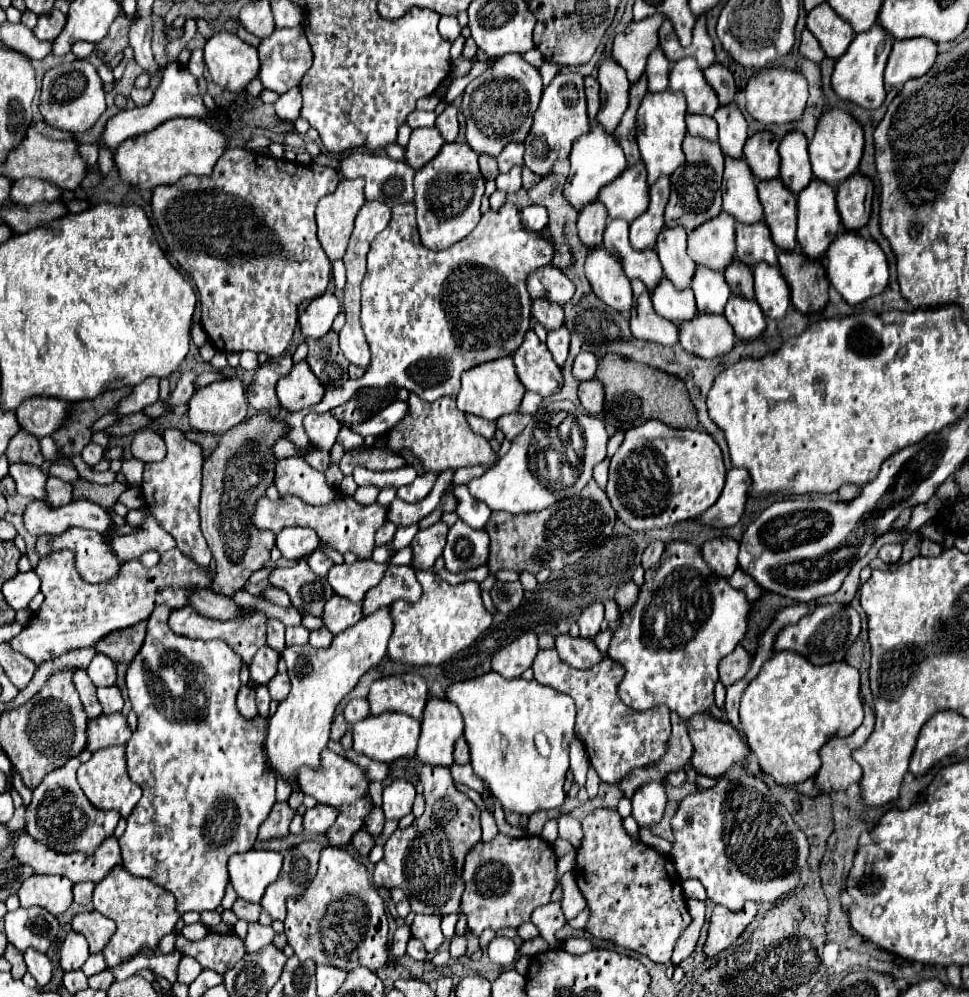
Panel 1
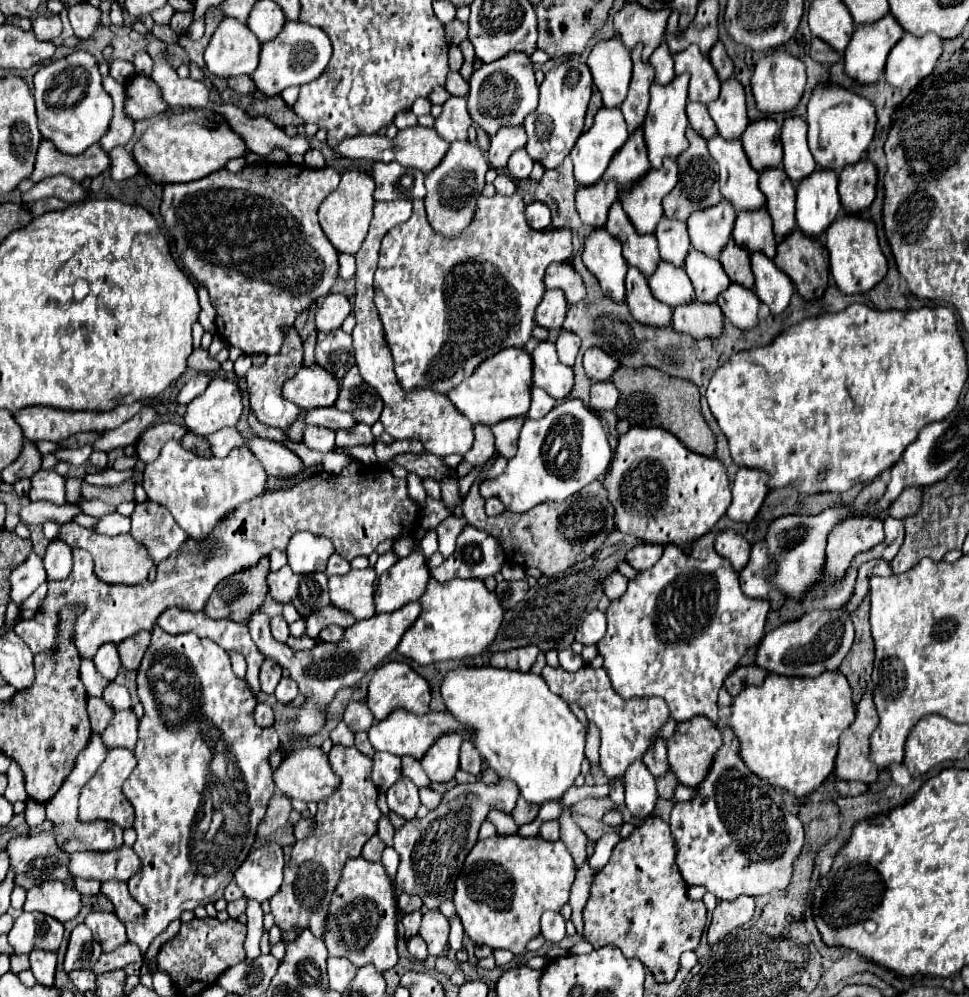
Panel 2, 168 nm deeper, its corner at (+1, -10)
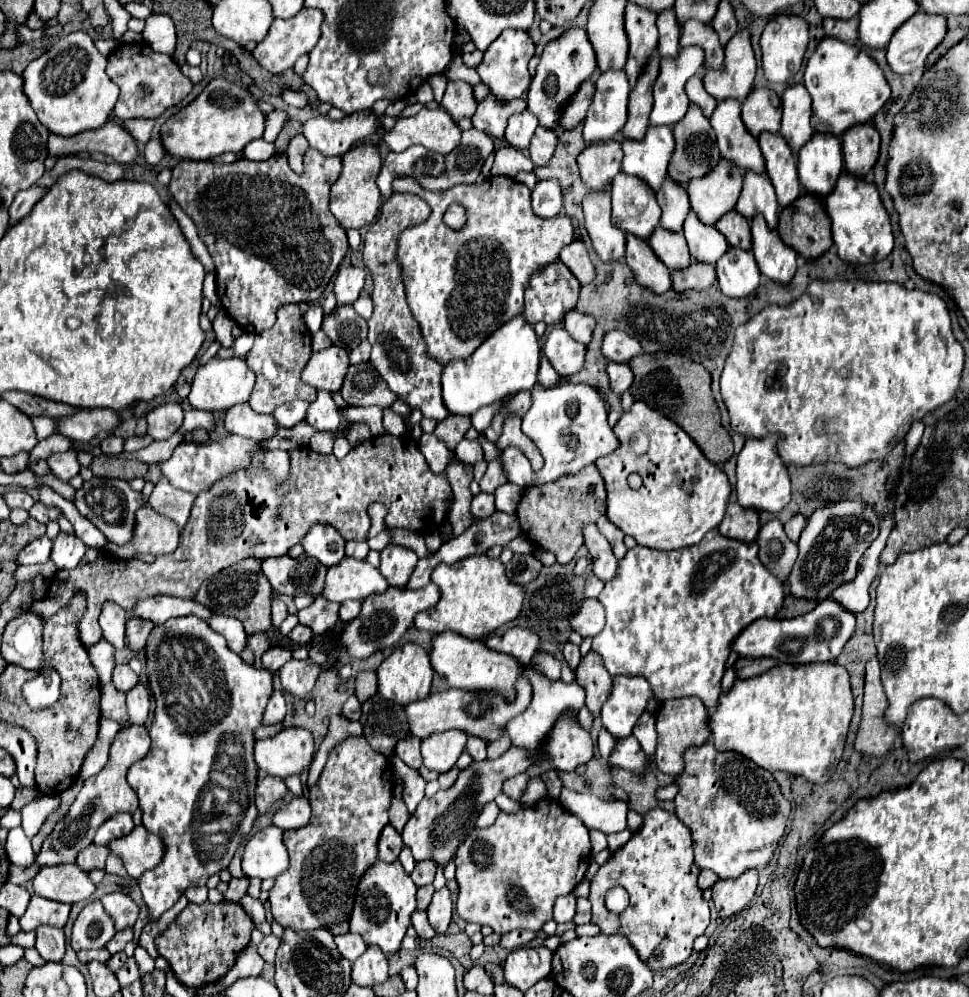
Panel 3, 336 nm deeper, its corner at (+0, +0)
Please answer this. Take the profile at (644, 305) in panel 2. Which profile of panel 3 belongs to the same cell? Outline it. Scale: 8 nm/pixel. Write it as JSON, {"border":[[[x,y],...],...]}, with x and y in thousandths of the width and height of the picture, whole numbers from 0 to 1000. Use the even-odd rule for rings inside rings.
{"border":[[[646,234],[646,262],[656,274],[658,284],[671,288],[675,294],[687,294],[693,288],[689,270],[685,270],[685,264],[673,254],[669,242],[660,242],[660,238],[652,238],[652,234]]]}

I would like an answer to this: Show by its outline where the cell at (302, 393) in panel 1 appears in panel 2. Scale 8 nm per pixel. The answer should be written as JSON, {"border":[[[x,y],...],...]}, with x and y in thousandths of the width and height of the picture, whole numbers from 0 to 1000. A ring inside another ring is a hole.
{"border":[[[329,366],[311,368],[304,378],[292,386],[292,398],[304,404],[309,410],[342,408],[350,396],[350,386]]]}

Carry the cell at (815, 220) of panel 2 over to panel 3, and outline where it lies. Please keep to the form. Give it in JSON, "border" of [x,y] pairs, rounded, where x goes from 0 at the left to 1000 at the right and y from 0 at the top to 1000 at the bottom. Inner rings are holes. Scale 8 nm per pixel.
{"border":[[[840,133],[824,151],[824,178],[832,192],[840,196],[854,196],[871,168],[867,137],[850,137]]]}

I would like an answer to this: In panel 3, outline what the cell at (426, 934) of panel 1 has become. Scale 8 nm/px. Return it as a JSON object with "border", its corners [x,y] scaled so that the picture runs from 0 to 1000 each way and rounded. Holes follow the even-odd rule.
{"border":[[[456,890],[448,896],[446,906],[442,908],[442,922],[450,936],[460,936],[464,922],[466,922],[466,902],[462,890]]]}

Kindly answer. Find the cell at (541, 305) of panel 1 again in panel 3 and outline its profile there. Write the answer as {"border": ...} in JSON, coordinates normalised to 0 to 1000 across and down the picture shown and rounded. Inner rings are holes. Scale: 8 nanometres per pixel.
{"border":[[[578,260],[570,262],[570,266],[561,266],[561,270],[549,274],[543,290],[543,306],[541,306],[541,318],[549,326],[561,322],[561,324],[576,324],[582,320],[582,316],[594,308],[599,296],[599,284],[594,282],[592,274],[588,274],[586,268]]]}

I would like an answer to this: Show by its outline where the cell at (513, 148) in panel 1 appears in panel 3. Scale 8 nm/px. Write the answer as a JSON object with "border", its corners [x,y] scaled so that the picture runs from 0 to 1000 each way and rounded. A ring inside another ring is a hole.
{"border":[[[504,93],[502,99],[497,99],[493,103],[491,113],[487,115],[487,125],[491,129],[495,129],[495,131],[502,131],[508,137],[518,139],[524,117],[530,115],[530,113],[537,113],[541,109],[543,109],[543,101],[541,99],[514,101],[508,93]]]}

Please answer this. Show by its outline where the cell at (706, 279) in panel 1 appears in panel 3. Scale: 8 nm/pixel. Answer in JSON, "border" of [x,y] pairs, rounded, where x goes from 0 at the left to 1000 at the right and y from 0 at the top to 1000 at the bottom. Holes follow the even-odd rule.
{"border":[[[714,212],[706,222],[706,238],[714,260],[724,264],[739,266],[739,262],[751,252],[751,242],[747,242],[747,236],[737,226],[727,226]]]}

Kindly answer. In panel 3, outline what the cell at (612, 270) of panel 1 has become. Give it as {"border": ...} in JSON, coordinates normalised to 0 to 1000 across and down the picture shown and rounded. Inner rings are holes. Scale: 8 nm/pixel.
{"border":[[[607,194],[603,198],[603,220],[617,258],[621,262],[640,260],[646,250],[646,236],[632,224],[630,194]]]}

